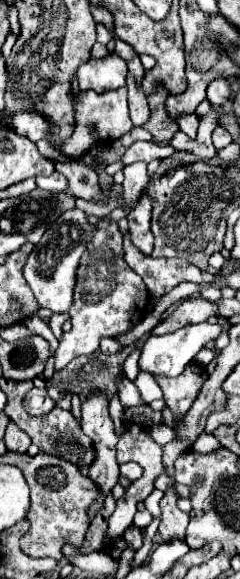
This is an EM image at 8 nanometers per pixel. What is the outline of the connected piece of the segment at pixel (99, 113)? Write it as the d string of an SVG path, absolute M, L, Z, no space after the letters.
M116 88L104 94L96 94L94 90L76 94L72 92L72 102L74 102L74 132L66 140L60 140L60 144L56 146L60 154L84 156L90 152L92 144L112 144L131 130L131 125L128 125L130 114L124 88Z

